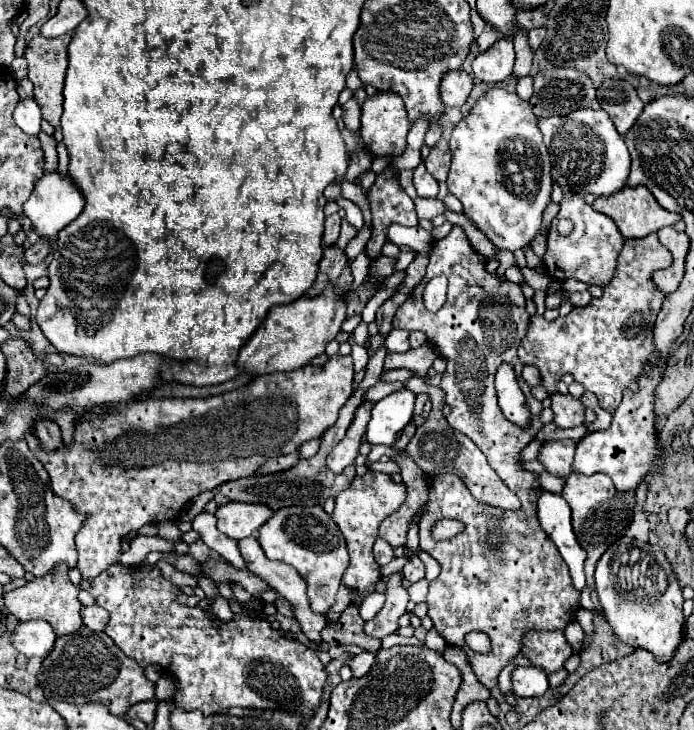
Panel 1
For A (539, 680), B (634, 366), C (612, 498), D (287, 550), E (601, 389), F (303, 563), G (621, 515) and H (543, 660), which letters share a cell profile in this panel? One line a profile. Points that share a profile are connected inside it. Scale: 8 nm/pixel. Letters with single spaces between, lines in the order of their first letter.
A
B E
C G
D F
H

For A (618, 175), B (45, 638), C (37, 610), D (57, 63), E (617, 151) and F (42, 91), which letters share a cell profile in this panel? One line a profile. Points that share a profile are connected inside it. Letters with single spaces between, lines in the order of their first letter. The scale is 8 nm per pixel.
A E
B
C
D F

